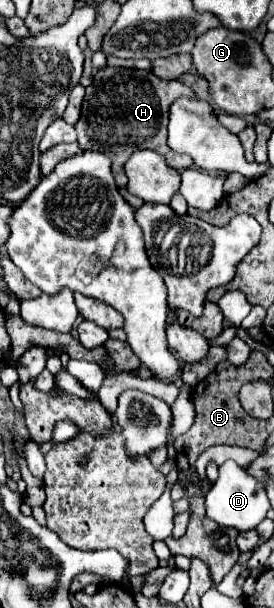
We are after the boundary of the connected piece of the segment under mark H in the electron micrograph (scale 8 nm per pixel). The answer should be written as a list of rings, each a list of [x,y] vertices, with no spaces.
[[[105,66],[97,70],[91,86],[87,86],[81,118],[75,126],[77,142],[83,150],[97,150],[113,160],[113,176],[117,186],[127,184],[123,166],[129,156],[139,150],[159,152],[167,158],[171,168],[191,168],[193,160],[189,160],[189,156],[177,154],[167,146],[169,106],[179,96],[193,96],[193,90],[179,80],[159,80],[151,70]]]

